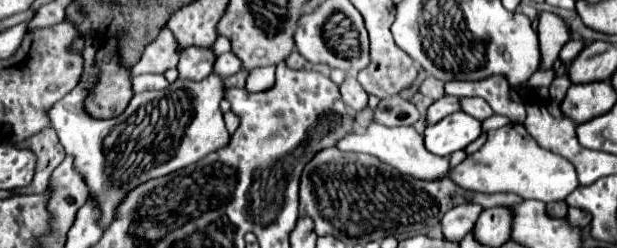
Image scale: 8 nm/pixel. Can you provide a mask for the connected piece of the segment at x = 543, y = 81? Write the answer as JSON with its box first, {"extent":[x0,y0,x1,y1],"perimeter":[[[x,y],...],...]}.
{"extent":[525,69,555,87],"perimeter":[[[549,69],[549,71],[537,71],[537,75],[533,75],[531,81],[525,83],[525,85],[531,85],[531,87],[535,87],[535,85],[545,85],[545,87],[549,87],[553,79],[555,79],[555,71],[553,71],[553,69]]]}

